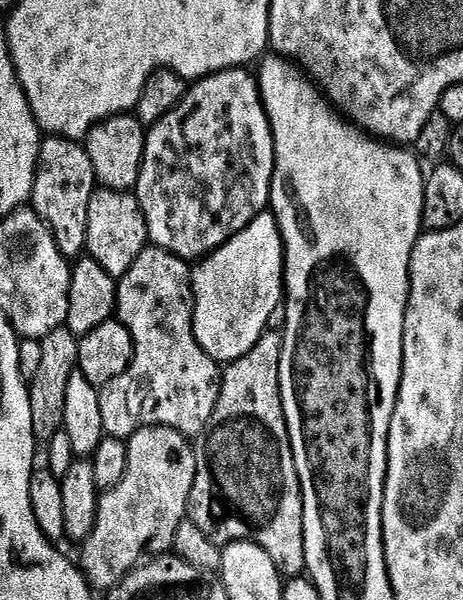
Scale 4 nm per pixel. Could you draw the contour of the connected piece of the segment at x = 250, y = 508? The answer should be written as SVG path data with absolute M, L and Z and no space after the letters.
M269 330L265 332L262 338L258 338L258 342L245 356L231 361L231 363L223 369L220 377L220 397L218 398L218 406L212 415L212 423L208 425L208 431L203 437L202 443L204 443L204 445L199 445L198 448L194 490L190 490L187 519L192 520L194 526L198 526L198 530L202 530L202 534L206 534L206 538L210 538L210 542L214 542L215 544L227 546L234 542L249 540L258 546L262 546L262 550L266 550L266 554L270 554L270 558L274 558L276 569L280 572L281 577L300 578L305 575L307 569L306 542L304 541L304 495L300 489L298 466L294 462L294 450L290 442L290 434L286 426L286 418L282 410L282 398L280 397L280 363L282 362L283 345L283 335L281 335L279 331L275 332L275 330Z

